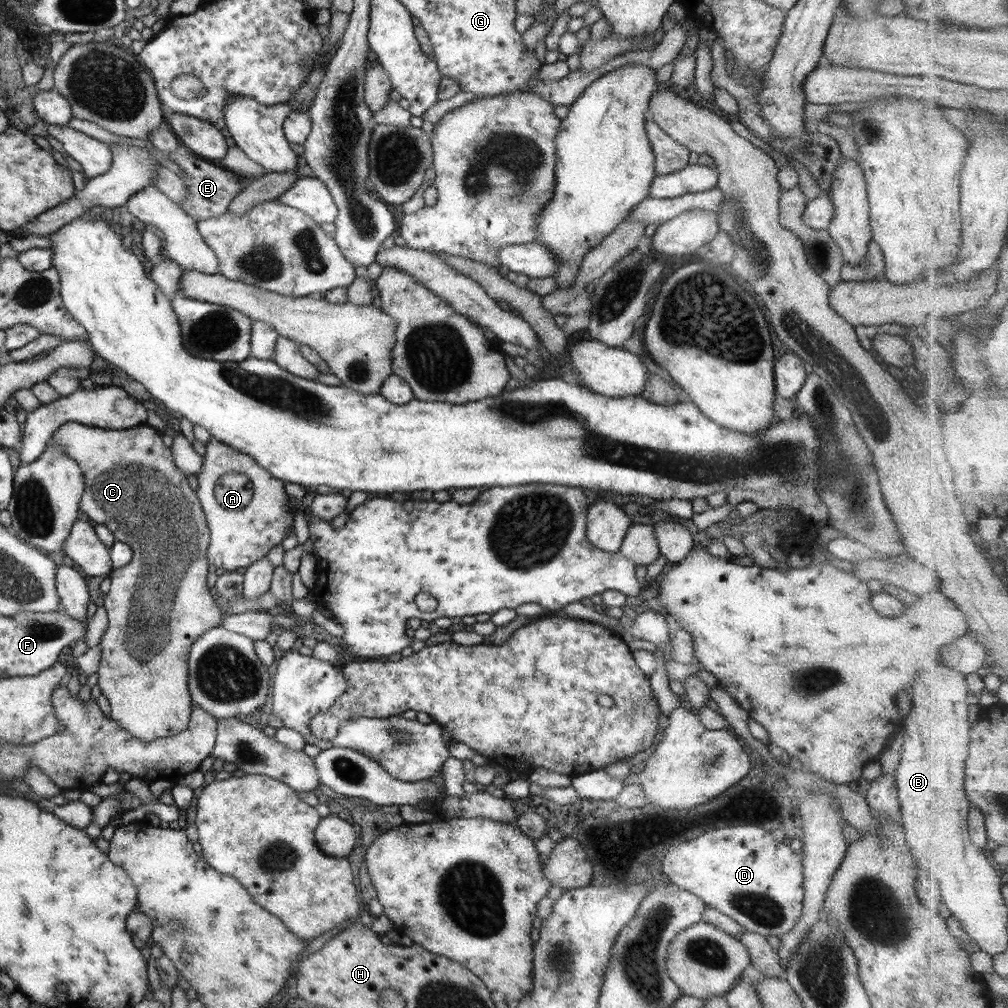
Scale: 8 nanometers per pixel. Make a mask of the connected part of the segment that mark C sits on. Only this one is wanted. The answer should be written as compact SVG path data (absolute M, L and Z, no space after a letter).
M69 421L61 424L59 428L55 429L55 432L52 432L51 440L47 444L59 445L63 449L63 453L73 460L73 462L77 463L79 470L82 472L84 490L78 505L81 512L93 522L105 525L113 533L115 541L127 544L133 552L132 560L129 563L118 568L117 571L110 572L108 576L110 586L108 592L103 596L102 606L107 612L109 623L98 643L99 647L101 647L101 654L96 673L98 676L97 686L99 687L99 691L105 696L110 706L109 719L115 721L115 724L124 731L127 731L129 735L143 742L176 735L183 731L189 724L191 701L187 686L187 653L193 642L197 640L197 637L217 626L223 618L222 612L215 605L210 594L211 588L207 584L209 564L206 560L206 551L210 542L210 534L202 509L200 508L200 503L196 498L195 492L189 488L189 484L187 484L183 473L175 467L171 450L169 450L169 447L163 445L161 437L162 434L159 431L146 424L123 430L105 430L103 428L89 427Z

